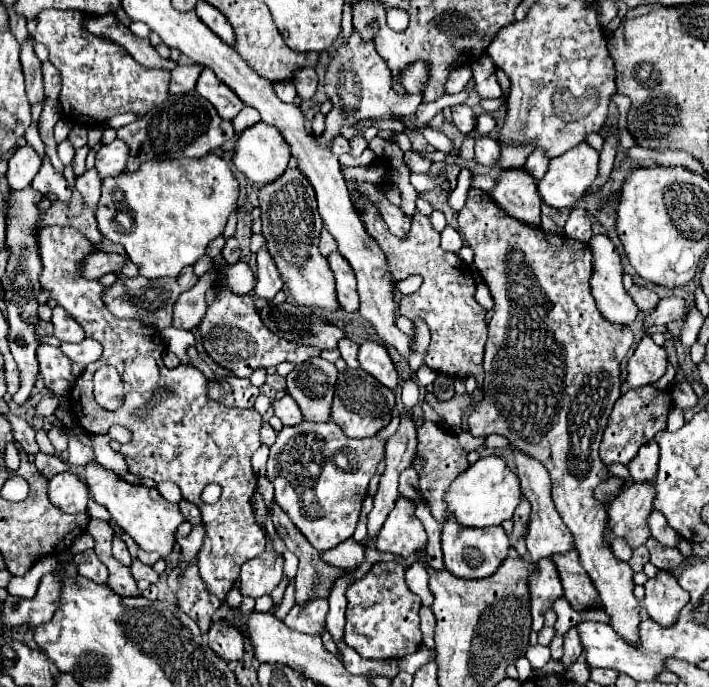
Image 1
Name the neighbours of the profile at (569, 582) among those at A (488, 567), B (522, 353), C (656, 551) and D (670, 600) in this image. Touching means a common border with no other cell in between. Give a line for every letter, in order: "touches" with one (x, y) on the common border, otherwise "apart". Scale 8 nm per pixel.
A: apart
B: touches (588, 575)
C: apart
D: apart

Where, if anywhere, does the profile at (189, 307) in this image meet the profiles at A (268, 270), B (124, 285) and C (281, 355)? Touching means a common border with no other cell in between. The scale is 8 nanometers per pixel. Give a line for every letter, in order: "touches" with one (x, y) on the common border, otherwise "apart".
A: apart
B: touches (173, 306)
C: touches (203, 316)

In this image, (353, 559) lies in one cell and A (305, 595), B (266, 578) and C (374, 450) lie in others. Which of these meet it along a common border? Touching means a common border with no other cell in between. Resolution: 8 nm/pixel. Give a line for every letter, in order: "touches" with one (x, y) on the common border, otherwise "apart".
A: touches (329, 564)
B: apart
C: touches (338, 544)

